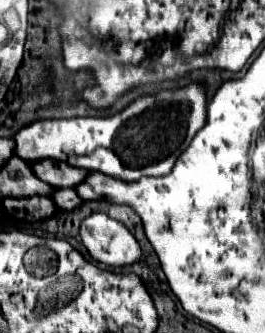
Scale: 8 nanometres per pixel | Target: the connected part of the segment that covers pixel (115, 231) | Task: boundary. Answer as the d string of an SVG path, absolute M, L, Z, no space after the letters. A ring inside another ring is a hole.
M91 214L79 228L83 246L93 260L107 266L127 266L141 258L141 248L133 234L107 214Z

